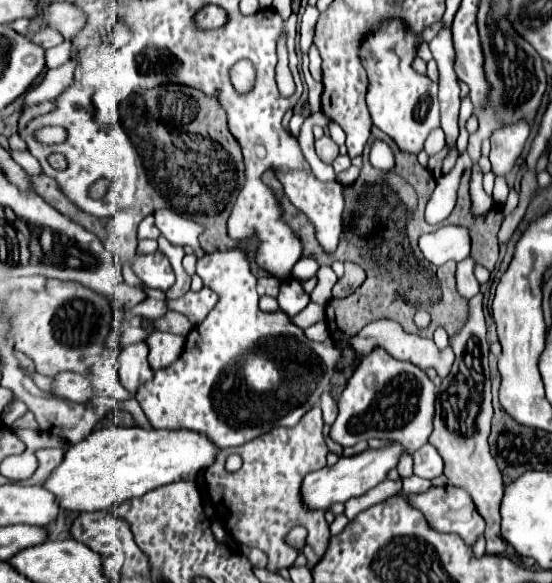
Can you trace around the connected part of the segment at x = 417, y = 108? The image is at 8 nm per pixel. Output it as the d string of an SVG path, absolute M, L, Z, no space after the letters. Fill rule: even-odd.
M387 19L381 21L375 31L369 31L359 47L361 63L369 75L367 107L373 125L385 131L399 145L399 149L407 153L419 153L427 135L439 127L437 83L419 75L411 63L417 57L419 45L429 43L441 27L441 22L437 22L415 35L401 19Z

